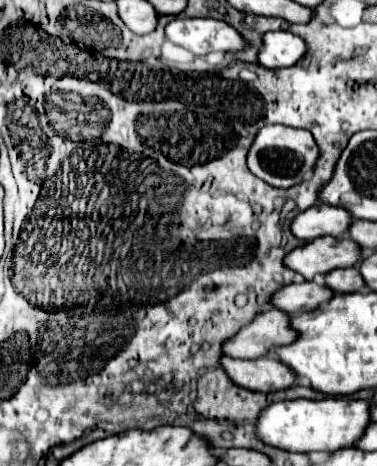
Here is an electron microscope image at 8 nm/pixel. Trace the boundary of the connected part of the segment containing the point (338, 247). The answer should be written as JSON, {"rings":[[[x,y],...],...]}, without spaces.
{"rings":[[[319,237],[289,251],[283,265],[305,279],[313,279],[317,273],[325,275],[339,267],[351,267],[357,261],[361,261],[361,249],[359,245],[353,245],[353,241]]]}

